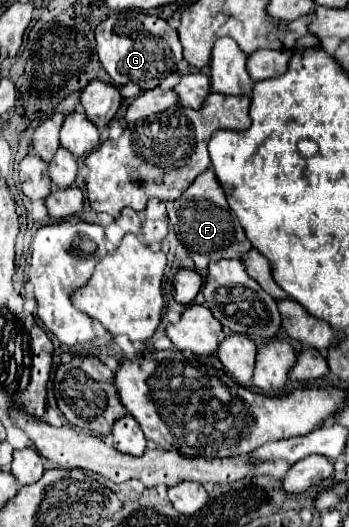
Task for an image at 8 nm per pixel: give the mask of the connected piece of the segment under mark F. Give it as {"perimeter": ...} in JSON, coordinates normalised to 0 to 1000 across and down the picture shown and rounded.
{"perimeter":[[[593,319],[582,330],[570,330],[542,353],[542,361],[530,361],[530,368],[501,380],[501,402],[490,402],[484,414],[507,452],[542,474],[542,486],[570,512],[593,509],[593,501],[610,493],[691,490],[691,482],[719,471],[719,459],[696,444],[679,410],[656,398],[645,364],[633,361],[610,319]]]}

